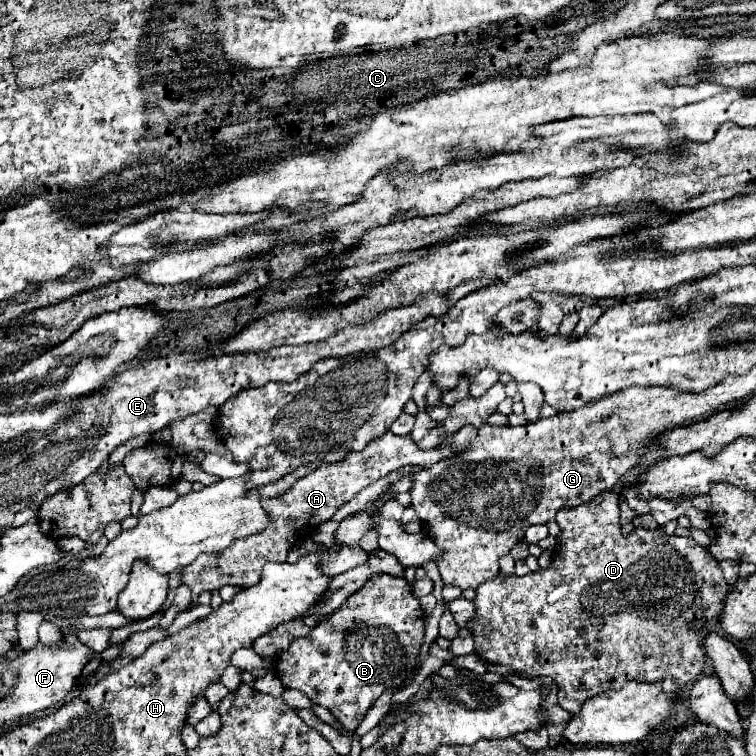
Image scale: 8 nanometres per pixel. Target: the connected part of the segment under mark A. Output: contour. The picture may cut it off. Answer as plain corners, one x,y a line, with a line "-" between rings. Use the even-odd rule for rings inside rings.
387,430
383,436
369,442
365,450
349,452
343,460
335,464
323,464
311,474
299,478
285,494
261,500
261,506
267,512
269,522
271,522
263,532
249,536
249,538
235,540
223,554
213,554
213,556
201,554
193,564
183,568
181,584
193,590
191,606
197,604
197,598
205,590
213,592
225,584
237,586
237,588
253,586
259,580
261,568
265,566
265,562
285,562
289,550
295,544
295,538
299,544
307,528
317,528
319,524
327,522
345,502
349,502
363,488
377,482
381,476
387,476
389,472
399,470
403,466
429,468
435,462
443,460
443,456
451,456
451,448
437,446
431,450
421,450
419,444
415,444
411,436
395,436
391,430

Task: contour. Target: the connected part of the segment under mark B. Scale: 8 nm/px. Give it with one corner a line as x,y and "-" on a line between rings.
377,574
373,576
373,580
369,580
369,584
365,584
365,588
349,596
349,600
345,600
345,604
337,608
337,612
321,620
307,636
295,638
289,648
277,656
275,674
285,688
301,690
311,702
325,706
345,730
353,732
365,718
367,710
387,688
395,688
409,678
423,646
423,636
425,614
419,606
419,600
409,592
407,580

